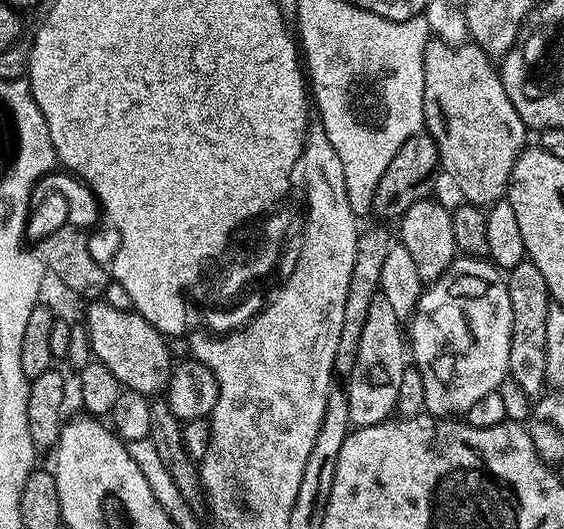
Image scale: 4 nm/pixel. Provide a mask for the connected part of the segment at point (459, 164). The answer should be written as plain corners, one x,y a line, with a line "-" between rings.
432,40
424,48
424,116
425,133
432,136
438,146
438,161
441,169
458,185
467,203
489,208
505,199
506,189
516,160
527,149
528,127
516,112
504,84
500,70
492,63
491,55
473,44
449,46
447,42

